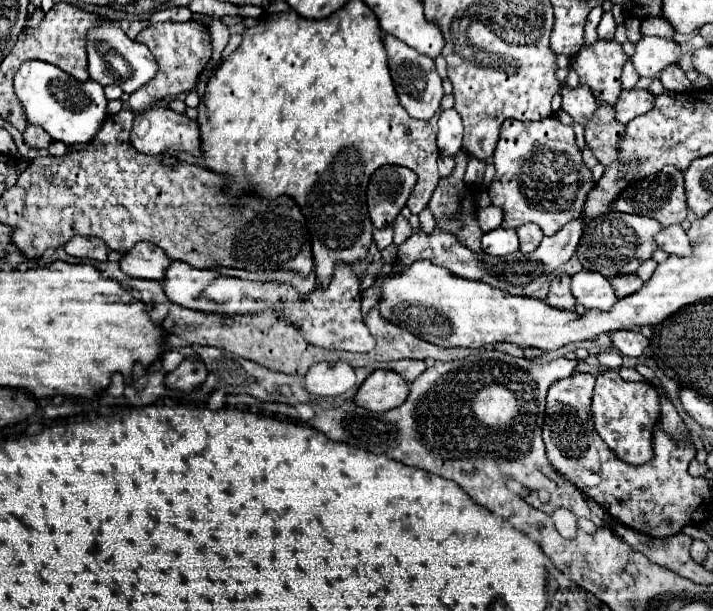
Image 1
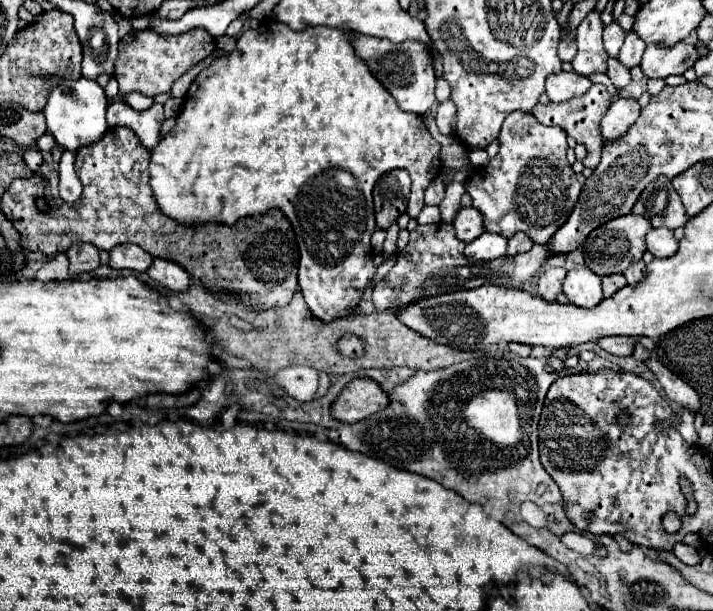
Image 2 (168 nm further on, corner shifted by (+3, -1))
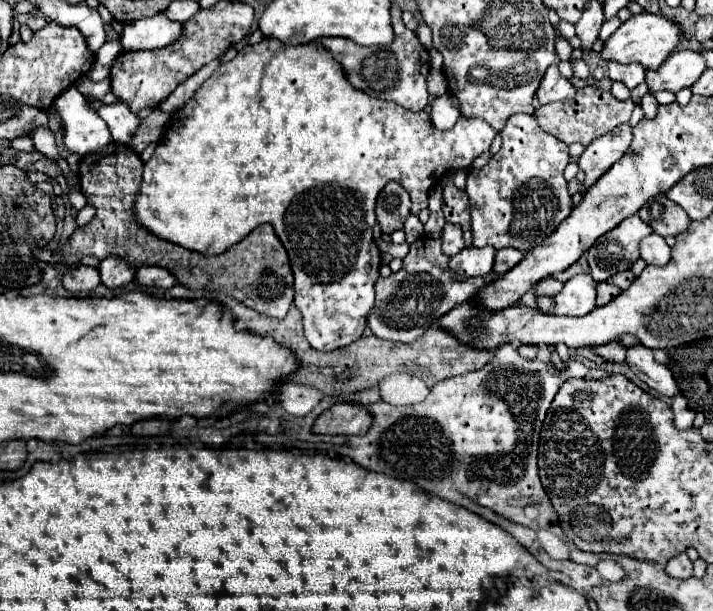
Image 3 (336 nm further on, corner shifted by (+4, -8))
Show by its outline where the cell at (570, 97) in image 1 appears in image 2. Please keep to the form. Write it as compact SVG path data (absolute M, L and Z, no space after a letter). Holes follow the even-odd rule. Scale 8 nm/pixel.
M573 70L551 74L551 78L547 78L545 82L545 92L551 102L571 100L575 96L585 94L589 88L591 88L591 80L583 78L581 74L575 74Z

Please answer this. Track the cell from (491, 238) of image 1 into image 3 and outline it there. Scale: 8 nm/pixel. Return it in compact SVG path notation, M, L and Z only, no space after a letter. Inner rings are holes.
M466 247L450 259L450 267L462 277L482 277L494 267L494 247Z

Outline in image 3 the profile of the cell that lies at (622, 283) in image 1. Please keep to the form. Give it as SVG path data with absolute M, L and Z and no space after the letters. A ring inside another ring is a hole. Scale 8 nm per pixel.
M598 283L598 299L596 299L596 305L606 305L610 303L614 297L620 295L620 289L612 283Z

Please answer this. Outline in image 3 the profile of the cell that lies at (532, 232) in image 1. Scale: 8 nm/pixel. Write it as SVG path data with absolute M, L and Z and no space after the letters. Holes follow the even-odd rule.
M514 247L500 249L500 251L496 253L494 271L496 271L498 275L504 275L504 273L508 273L508 271L518 263L518 261L522 261L522 257L524 257L524 253L518 251L518 249L514 249Z

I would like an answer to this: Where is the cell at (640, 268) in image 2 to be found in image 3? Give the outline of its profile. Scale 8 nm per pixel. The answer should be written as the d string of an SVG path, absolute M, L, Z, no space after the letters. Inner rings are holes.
M624 271L624 273L618 273L618 275L610 277L608 283L614 283L620 289L628 289L628 285L632 283L632 279L634 279L634 273L632 271Z

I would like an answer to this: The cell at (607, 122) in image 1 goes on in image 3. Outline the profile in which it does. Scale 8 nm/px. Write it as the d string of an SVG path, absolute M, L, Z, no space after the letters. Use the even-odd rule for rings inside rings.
M588 85L588 87L580 89L576 93L576 97L570 99L570 101L564 101L564 103L558 101L558 103L540 105L534 111L534 117L538 119L538 125L546 133L558 137L566 145L570 145L570 143L588 145L594 137L600 137L602 133L608 133L608 131L612 131L614 127L618 127L622 123L628 123L628 119L630 119L635 107L636 103L632 101L632 97L628 97L626 101L618 101L612 93L600 91L594 85Z

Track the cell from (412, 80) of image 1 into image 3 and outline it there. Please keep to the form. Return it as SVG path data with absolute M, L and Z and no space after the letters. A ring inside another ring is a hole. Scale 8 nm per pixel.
M392 5L392 27L394 27L396 37L394 37L392 45L388 45L388 47L370 49L370 47L356 45L354 41L342 39L342 37L326 37L326 39L320 39L320 43L328 51L332 51L334 59L342 65L348 81L356 89L362 89L370 97L394 101L408 111L422 111L428 105L428 89L426 89L426 79L430 73L428 51L422 47L416 33L410 31L402 23L400 15L402 15L400 7Z

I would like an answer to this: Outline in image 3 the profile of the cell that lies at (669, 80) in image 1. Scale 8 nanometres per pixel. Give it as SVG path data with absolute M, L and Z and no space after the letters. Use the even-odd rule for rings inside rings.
M646 93L644 97L642 97L642 109L644 109L644 117L646 119L650 119L650 117L654 117L654 113L656 113L656 109L658 109L658 101L656 101L656 97L652 95L652 93Z

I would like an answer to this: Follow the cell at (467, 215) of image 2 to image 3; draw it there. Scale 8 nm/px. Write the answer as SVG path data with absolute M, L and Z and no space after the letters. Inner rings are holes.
M446 223L442 231L442 251L448 257L454 257L458 251L464 249L464 237L462 237L462 227L454 223Z

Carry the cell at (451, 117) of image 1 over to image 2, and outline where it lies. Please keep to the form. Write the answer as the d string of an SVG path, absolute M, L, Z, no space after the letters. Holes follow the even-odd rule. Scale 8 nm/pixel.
M449 100L439 104L437 114L435 114L435 120L437 120L437 126L439 126L439 132L441 134L447 134L449 136L449 134L455 132L455 116L457 116L455 104L451 104Z

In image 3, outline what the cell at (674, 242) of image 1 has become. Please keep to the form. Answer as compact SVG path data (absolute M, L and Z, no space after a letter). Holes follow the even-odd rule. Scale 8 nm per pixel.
M656 233L644 237L640 243L640 257L650 265L666 265L670 261L670 253L672 251L666 241Z

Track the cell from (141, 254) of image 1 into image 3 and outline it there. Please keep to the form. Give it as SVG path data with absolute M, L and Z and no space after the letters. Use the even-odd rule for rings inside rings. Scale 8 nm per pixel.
M110 255L110 257L102 259L98 273L102 277L102 283L110 289L120 287L124 283L130 283L136 277L136 269L118 255Z

